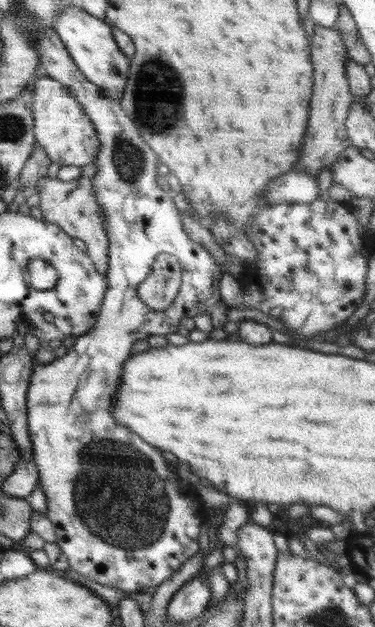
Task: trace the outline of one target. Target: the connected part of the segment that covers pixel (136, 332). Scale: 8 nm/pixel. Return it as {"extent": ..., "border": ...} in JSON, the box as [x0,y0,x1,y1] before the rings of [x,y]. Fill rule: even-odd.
{"extent":[26,18,227,594],"border":[[[34,18],[26,22],[28,24],[28,33],[34,38],[33,46],[37,50],[37,60],[39,60],[39,69],[42,70],[42,75],[53,78],[57,82],[61,82],[63,86],[67,87],[73,98],[79,102],[83,108],[85,115],[89,117],[91,123],[97,131],[97,138],[100,142],[100,149],[98,150],[96,159],[92,162],[96,166],[95,176],[91,179],[93,185],[93,194],[100,206],[100,215],[102,216],[102,224],[104,224],[105,232],[108,240],[108,271],[106,272],[106,279],[108,280],[108,289],[105,291],[105,296],[97,315],[97,322],[93,328],[86,330],[74,339],[74,345],[68,349],[67,353],[61,358],[56,358],[50,363],[42,364],[39,361],[32,359],[32,375],[26,394],[26,407],[28,414],[28,436],[32,442],[33,462],[38,468],[40,487],[42,488],[47,498],[47,513],[46,516],[55,527],[55,536],[57,537],[56,544],[61,549],[61,553],[65,555],[68,561],[68,569],[74,570],[77,574],[93,580],[97,584],[117,588],[124,593],[141,593],[145,594],[150,588],[159,587],[164,580],[167,580],[175,571],[181,569],[181,566],[189,561],[189,558],[197,555],[199,552],[199,534],[201,525],[201,516],[197,514],[197,505],[194,504],[187,495],[179,493],[179,478],[177,474],[173,474],[173,470],[169,470],[167,462],[161,458],[161,450],[147,446],[141,438],[137,438],[137,434],[131,434],[131,430],[126,426],[119,425],[112,417],[110,408],[114,396],[117,392],[117,387],[120,383],[120,374],[122,366],[128,358],[133,355],[132,346],[137,340],[143,340],[152,334],[167,336],[177,332],[182,318],[192,318],[197,314],[210,312],[210,310],[220,302],[220,285],[227,279],[226,273],[215,262],[210,254],[204,248],[193,242],[183,228],[179,209],[173,203],[172,193],[164,192],[157,184],[157,164],[160,163],[159,157],[151,150],[151,147],[141,138],[137,126],[129,119],[129,116],[122,110],[120,102],[110,99],[105,93],[96,85],[93,85],[89,80],[86,80],[84,75],[78,70],[74,64],[71,56],[68,54],[60,36],[54,29],[40,26]],[[161,253],[174,254],[180,262],[182,270],[182,286],[181,294],[176,298],[165,310],[156,311],[150,309],[137,294],[137,287],[147,278],[150,273],[152,264],[155,258]]]}

